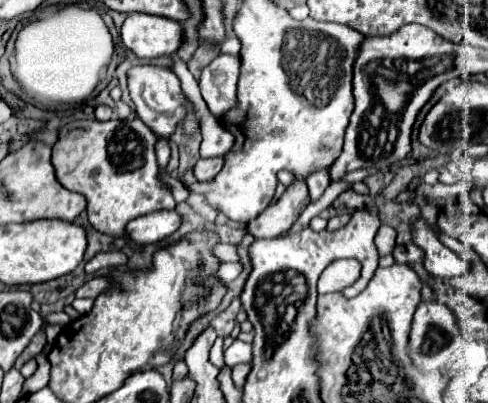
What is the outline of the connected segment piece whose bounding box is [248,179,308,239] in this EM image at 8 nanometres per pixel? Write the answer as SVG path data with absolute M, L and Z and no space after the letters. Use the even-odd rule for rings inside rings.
M296 179L286 189L286 193L276 201L276 205L268 207L262 215L248 223L248 233L254 239L272 239L286 235L306 205L308 205L306 181Z

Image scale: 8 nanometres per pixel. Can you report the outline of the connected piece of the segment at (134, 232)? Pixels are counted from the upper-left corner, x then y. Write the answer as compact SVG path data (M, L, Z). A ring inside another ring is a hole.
M176 209L152 211L144 217L132 219L126 227L126 233L130 235L132 241L146 245L146 243L158 243L170 237L180 225L182 225L182 215Z

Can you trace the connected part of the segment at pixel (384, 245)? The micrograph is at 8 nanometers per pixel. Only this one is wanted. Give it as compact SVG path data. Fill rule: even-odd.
M384 225L378 235L376 235L376 245L378 245L378 251L380 255L386 255L386 253L392 253L394 245L396 245L396 229L390 227L390 225Z

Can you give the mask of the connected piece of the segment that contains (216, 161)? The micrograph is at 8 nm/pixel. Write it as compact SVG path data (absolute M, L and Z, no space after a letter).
M222 157L198 159L198 163L194 165L194 175L198 181L212 181L222 171L222 165L224 165Z

